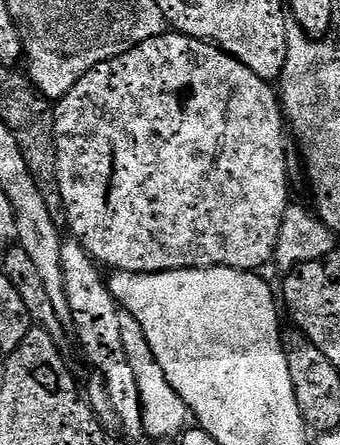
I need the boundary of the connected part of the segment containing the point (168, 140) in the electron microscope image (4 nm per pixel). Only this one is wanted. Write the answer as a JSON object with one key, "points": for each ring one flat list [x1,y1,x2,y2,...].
{"points":[[176,30,166,31,163,36,147,38,139,46,127,50,127,54,119,54,119,58,111,58,99,66,92,68,62,100,56,101,54,107,55,118,55,139,58,142,58,182,59,191,63,196,67,218,69,219,68,231,72,239,78,240,85,247,86,252,97,261,98,265,104,266,109,270,118,272,166,272,167,270,183,270,184,268,238,268,244,272,261,270,265,263,272,261,277,254,277,243,279,242,279,232,283,226,285,212,289,209,291,197,289,197,289,156,285,153,285,136,287,140,287,121,279,99,279,92,270,81,259,78,243,62,239,62,235,57,229,56,226,52,221,51,216,44,210,44,203,40,196,40,194,36,182,36]]}

